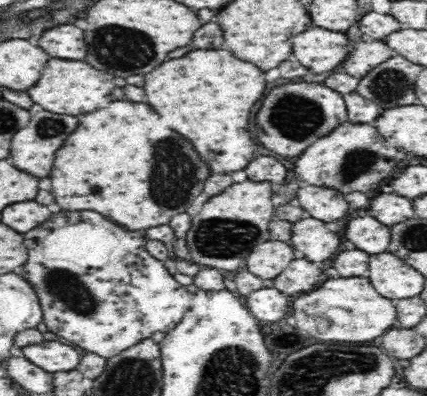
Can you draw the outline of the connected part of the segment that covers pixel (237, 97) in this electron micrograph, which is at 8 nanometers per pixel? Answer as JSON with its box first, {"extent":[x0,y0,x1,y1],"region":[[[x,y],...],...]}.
{"extent":[145,49,265,173],"region":[[[195,49],[185,57],[171,59],[145,77],[147,103],[165,117],[165,127],[189,137],[211,173],[241,171],[251,163],[255,143],[247,127],[251,107],[265,93],[263,71],[235,59],[229,51]]]}

